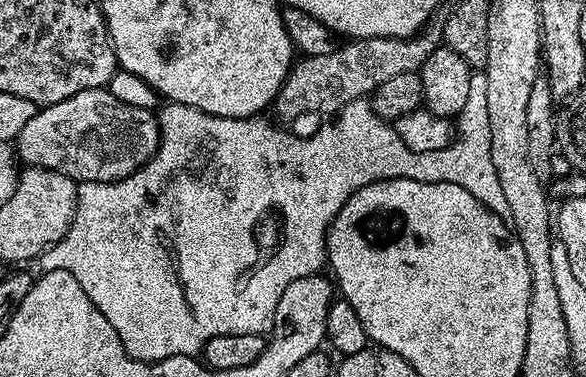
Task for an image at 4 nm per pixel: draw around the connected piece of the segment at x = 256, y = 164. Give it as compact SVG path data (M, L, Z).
M474 73L470 76L470 96L464 109L456 116L456 138L451 146L439 151L416 153L400 141L397 126L382 120L372 109L366 99L357 99L344 105L329 120L327 127L322 127L311 139L301 139L298 135L289 135L277 127L277 122L269 123L266 117L251 117L248 119L233 119L232 117L216 117L212 113L204 113L200 109L192 109L188 105L167 102L157 112L158 125L161 128L158 140L158 151L138 171L133 171L128 177L118 179L114 183L88 183L79 186L76 217L72 217L72 225L68 233L56 244L38 256L37 266L42 266L43 272L64 269L80 281L84 293L103 311L112 324L112 329L120 337L124 349L134 359L157 361L170 355L197 356L205 348L206 342L212 337L220 337L228 333L252 333L265 336L273 331L276 309L280 305L280 297L284 297L284 289L292 285L300 277L319 274L327 266L326 234L330 231L336 213L362 187L380 183L383 179L411 179L425 183L451 183L460 185L483 203L488 210L496 213L504 221L512 217L512 209L508 209L508 200L504 198L504 188L500 186L500 177L496 177L496 165L492 165L492 129L488 125L488 81L485 74Z

